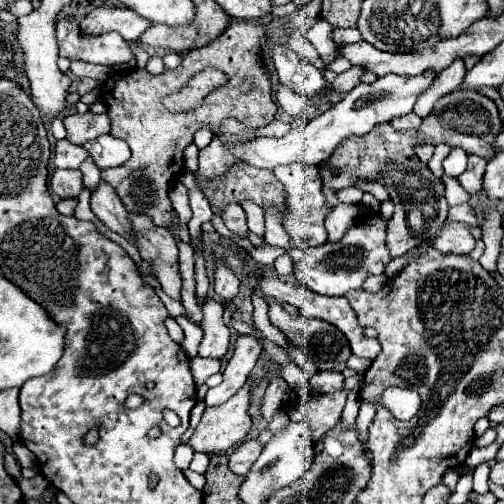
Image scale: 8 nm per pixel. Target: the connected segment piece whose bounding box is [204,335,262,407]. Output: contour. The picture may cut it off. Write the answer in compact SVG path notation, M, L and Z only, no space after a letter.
M240 335L236 341L236 351L224 369L224 381L218 387L208 389L208 393L204 397L206 407L222 405L232 395L236 395L238 389L246 383L246 379L248 379L252 367L256 365L260 353L262 353L262 347L254 337Z

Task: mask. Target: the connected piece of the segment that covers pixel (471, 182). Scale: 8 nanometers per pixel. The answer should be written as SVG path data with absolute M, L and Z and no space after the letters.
M468 155L468 167L466 167L466 171L458 177L460 185L462 185L468 193L478 193L478 191L482 189L484 167L486 167L486 159L476 157L476 155Z

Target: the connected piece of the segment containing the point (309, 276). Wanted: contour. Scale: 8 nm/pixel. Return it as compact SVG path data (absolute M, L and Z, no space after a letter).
M366 215L362 219L362 225L350 227L344 239L340 239L338 243L324 243L320 247L310 247L306 251L292 249L290 257L294 261L294 275L302 285L320 295L346 295L352 289L360 289L366 277L384 273L384 265L390 261L384 241L386 221L380 215Z

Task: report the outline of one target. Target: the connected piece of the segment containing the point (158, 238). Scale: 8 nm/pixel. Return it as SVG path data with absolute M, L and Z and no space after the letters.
M132 215L130 219L134 223L134 235L140 257L148 263L154 263L154 273L162 291L168 297L182 303L182 279L178 269L178 247L174 237L166 227L156 227L146 215Z

